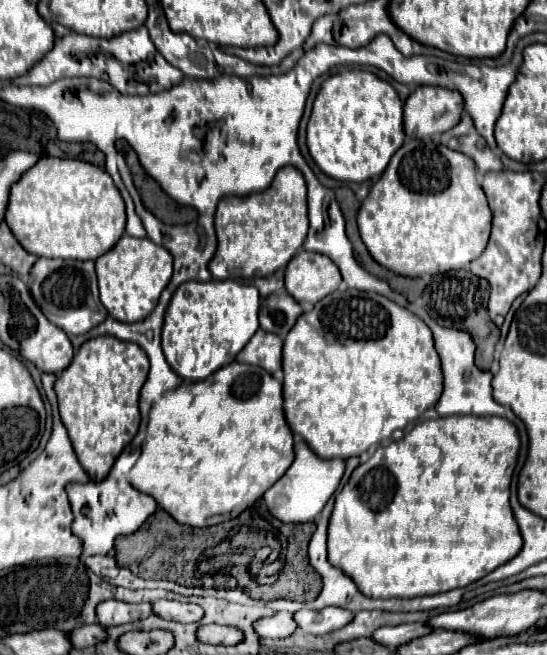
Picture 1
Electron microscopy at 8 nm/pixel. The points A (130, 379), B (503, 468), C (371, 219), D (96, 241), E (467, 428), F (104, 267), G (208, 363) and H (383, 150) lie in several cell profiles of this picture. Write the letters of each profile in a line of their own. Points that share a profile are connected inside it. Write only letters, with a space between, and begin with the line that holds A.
A
B E
C
D
F
G
H

